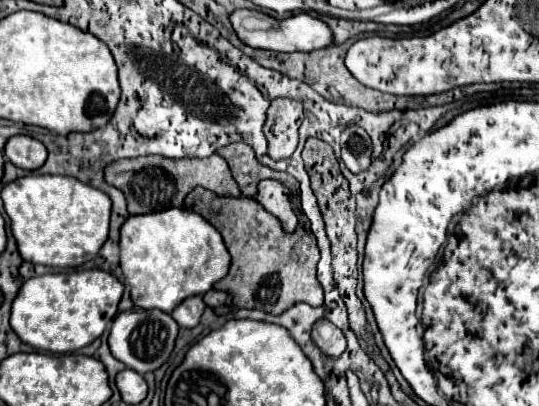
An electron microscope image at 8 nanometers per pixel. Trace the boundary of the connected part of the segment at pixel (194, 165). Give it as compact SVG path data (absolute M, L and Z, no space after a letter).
M212 155L206 159L180 159L172 161L168 157L134 157L134 159L120 159L106 167L106 179L114 187L122 189L128 199L130 215L144 215L152 211L162 211L170 207L182 207L184 197L196 187L206 187L216 195L224 197L240 197L240 187L234 181L228 163L220 155Z

